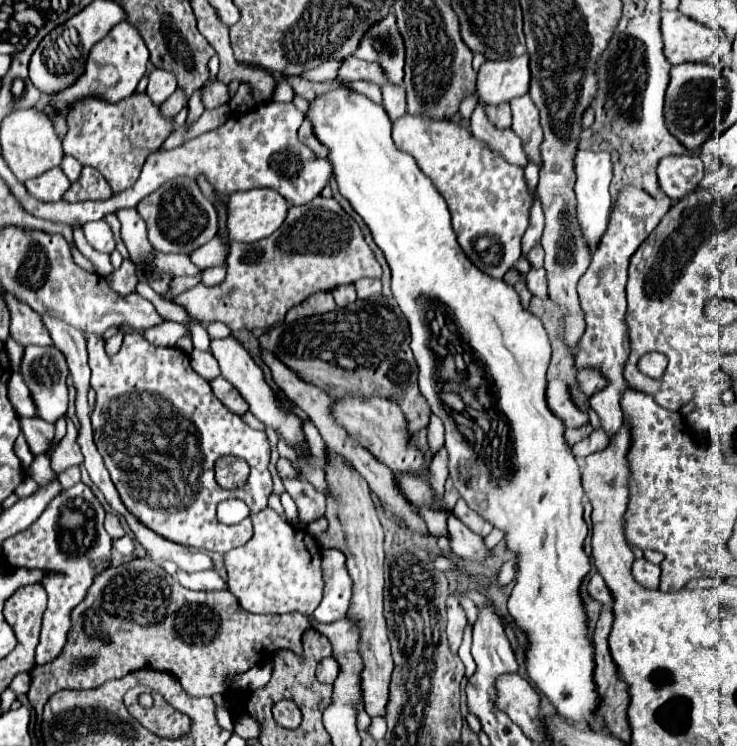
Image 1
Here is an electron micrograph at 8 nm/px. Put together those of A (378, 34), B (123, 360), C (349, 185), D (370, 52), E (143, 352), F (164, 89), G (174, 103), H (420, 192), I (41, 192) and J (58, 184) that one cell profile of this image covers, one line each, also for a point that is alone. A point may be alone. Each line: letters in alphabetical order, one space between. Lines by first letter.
A D
B E
C H
F
G
I J

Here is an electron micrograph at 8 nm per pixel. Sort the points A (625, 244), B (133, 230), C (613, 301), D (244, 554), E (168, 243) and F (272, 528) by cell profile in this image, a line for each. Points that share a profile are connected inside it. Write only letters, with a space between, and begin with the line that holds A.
A C
B
D F
E

